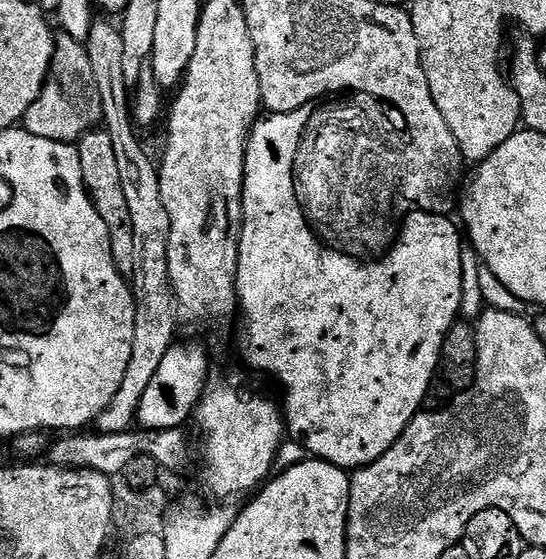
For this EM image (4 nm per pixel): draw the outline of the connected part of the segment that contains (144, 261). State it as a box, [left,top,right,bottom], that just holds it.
[86,19,178,435]

